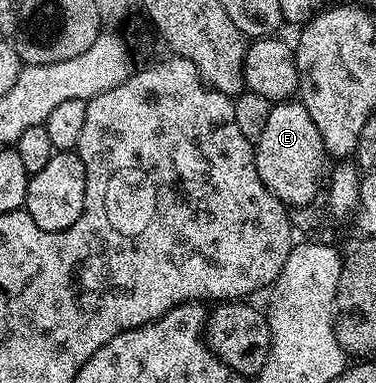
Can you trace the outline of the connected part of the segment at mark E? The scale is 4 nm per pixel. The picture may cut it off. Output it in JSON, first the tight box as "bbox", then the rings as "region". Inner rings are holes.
{"bbox":[253,100,327,207],"region":[[[300,100],[278,101],[270,108],[263,135],[259,135],[253,154],[259,179],[263,179],[267,191],[271,191],[271,195],[275,195],[286,207],[310,204],[317,188],[320,185],[322,188],[327,162],[323,135],[319,135],[311,115],[307,115],[307,107],[303,107]]]}

